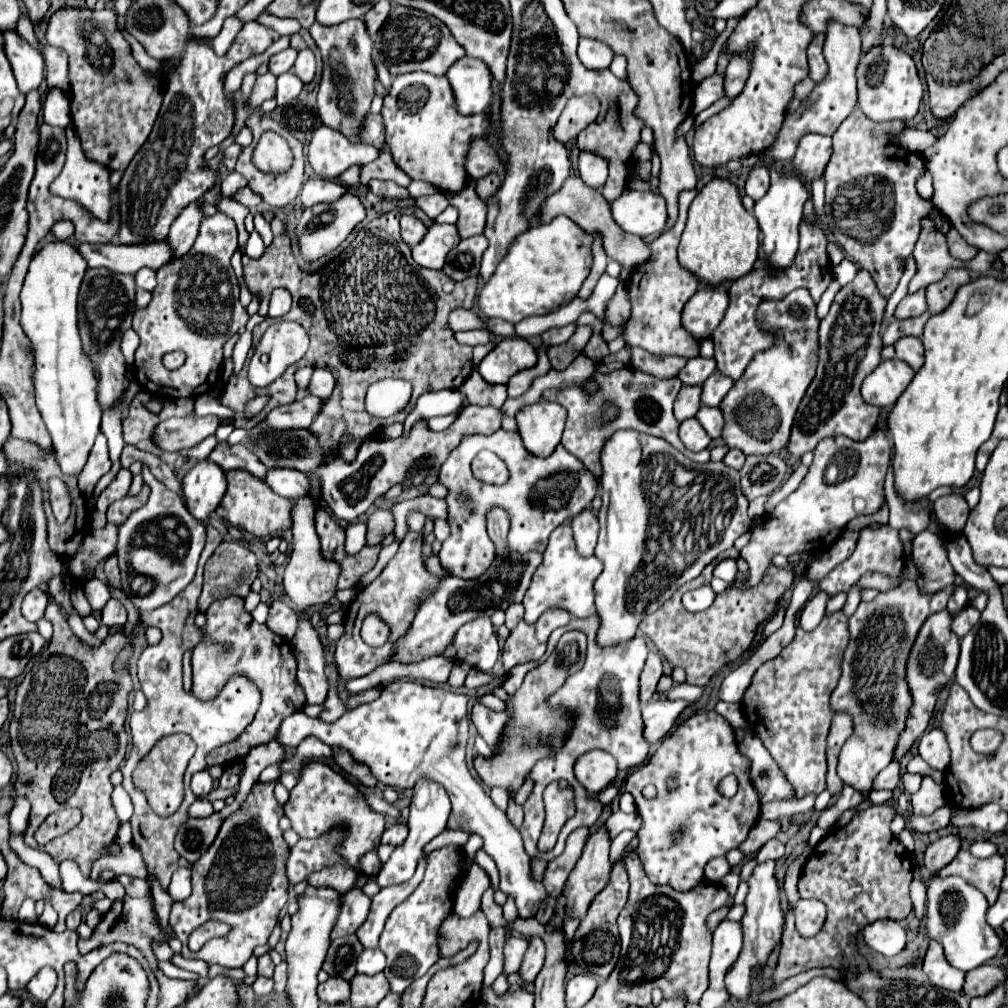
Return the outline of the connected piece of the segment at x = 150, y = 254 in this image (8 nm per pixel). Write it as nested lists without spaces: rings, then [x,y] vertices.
[[[165,240],[161,244],[139,244],[139,246],[123,246],[123,244],[91,244],[83,242],[77,246],[79,254],[93,268],[109,268],[117,274],[135,274],[143,266],[151,270],[159,270],[169,262],[169,244]]]

